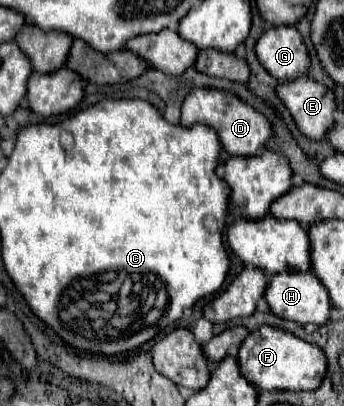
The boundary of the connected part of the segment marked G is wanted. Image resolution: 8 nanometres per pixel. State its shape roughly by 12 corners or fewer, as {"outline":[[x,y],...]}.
{"outline":[[272,26],[256,42],[278,82],[306,76],[310,58],[294,26]]}

